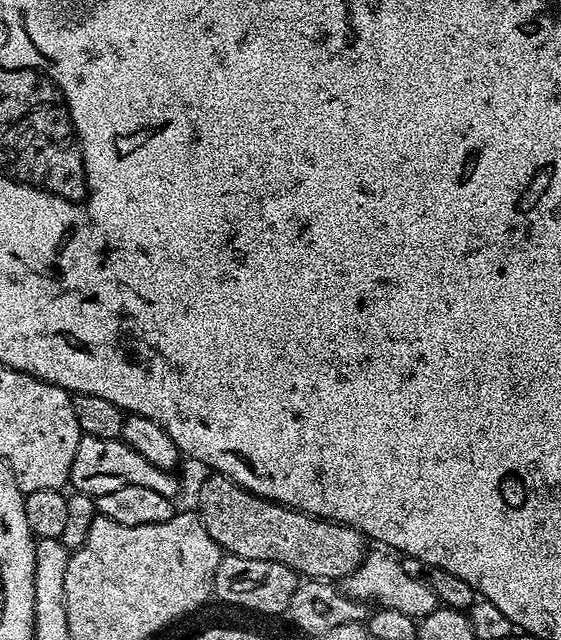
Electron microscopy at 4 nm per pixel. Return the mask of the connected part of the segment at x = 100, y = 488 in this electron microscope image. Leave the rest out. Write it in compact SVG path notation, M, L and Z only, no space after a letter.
M81 435L78 450L74 450L74 466L70 466L68 479L75 491L93 498L111 494L122 486L147 486L150 490L158 490L158 494L172 498L180 488L176 474L175 471L146 462L146 458L138 454L138 450L130 450L130 446L126 446L121 439L111 440Z

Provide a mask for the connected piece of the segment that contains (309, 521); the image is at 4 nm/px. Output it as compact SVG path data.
M208 474L200 484L200 508L198 507L200 521L206 526L206 534L218 542L218 546L227 555L241 556L242 558L258 558L266 562L278 562L290 566L301 577L313 580L326 580L329 582L343 581L364 561L366 555L366 537L358 530L346 524L335 524L333 520L318 520L293 508L262 498L241 484L235 484L229 476Z

